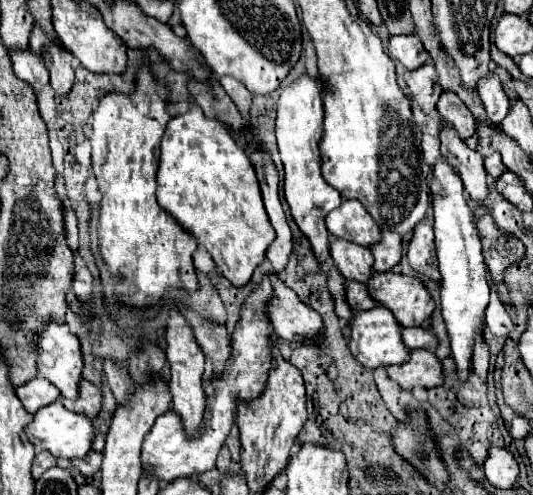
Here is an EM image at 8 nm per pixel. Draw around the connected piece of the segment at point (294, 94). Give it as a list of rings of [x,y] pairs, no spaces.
[[[307,74],[301,76],[295,84],[283,90],[275,122],[277,144],[285,166],[285,182],[283,182],[285,200],[289,204],[295,224],[307,236],[313,254],[317,254],[321,264],[325,264],[325,260],[329,258],[329,240],[331,240],[331,234],[325,226],[325,216],[341,206],[341,194],[321,176],[321,152],[317,144],[321,142],[323,136],[323,88],[325,84],[321,80],[317,78],[313,80]]]

